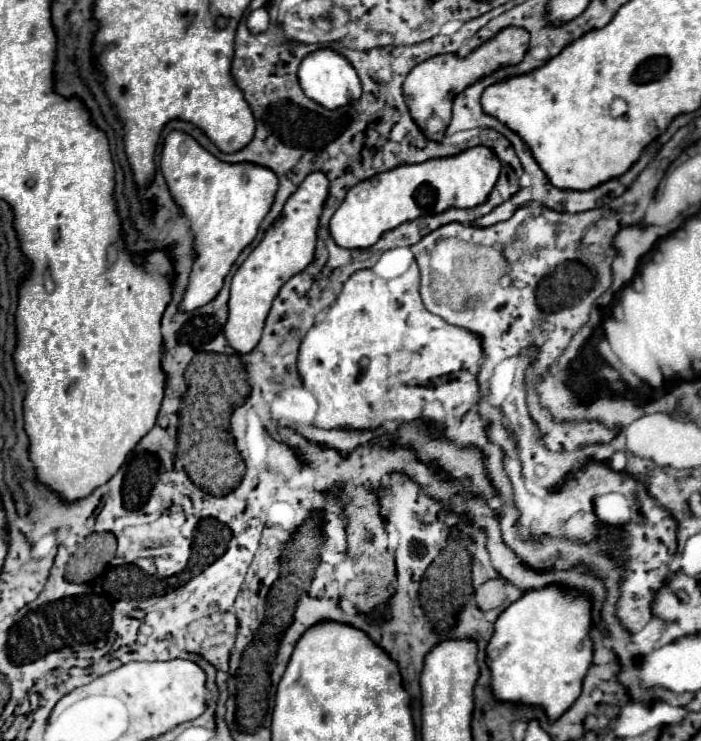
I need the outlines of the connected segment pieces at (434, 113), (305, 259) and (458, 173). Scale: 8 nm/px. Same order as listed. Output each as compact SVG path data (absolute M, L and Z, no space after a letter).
M507 27L501 33L497 33L493 39L483 43L479 49L469 53L465 59L449 53L449 55L431 57L419 63L417 67L413 67L403 83L403 97L421 133L425 133L425 137L429 137L431 141L443 141L445 129L451 121L453 99L469 85L477 83L483 77L489 77L493 71L501 67L517 65L527 53L527 47L529 47L529 33L519 27Z
M311 173L299 185L299 189L287 199L279 219L265 231L261 243L251 251L251 255L243 261L231 281L231 297L229 297L229 317L225 323L225 339L237 353L249 353L261 339L261 331L271 309L273 299L277 297L283 283L287 283L293 275L301 273L311 261L315 253L319 215L323 211L323 203L329 193L329 179L323 173Z
M471 147L453 157L429 159L417 165L399 165L379 173L349 189L345 201L331 217L331 237L343 249L367 249L375 245L385 231L395 229L405 221L437 215L451 207L473 209L483 205L497 183L499 169L501 163L491 149Z

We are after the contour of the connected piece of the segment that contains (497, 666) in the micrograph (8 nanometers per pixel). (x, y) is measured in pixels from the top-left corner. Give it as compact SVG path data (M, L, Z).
M557 585L527 591L519 601L511 603L497 617L493 637L485 649L493 697L501 703L541 707L551 723L557 721L555 717L561 717L581 695L581 683L591 665L589 609L587 597Z

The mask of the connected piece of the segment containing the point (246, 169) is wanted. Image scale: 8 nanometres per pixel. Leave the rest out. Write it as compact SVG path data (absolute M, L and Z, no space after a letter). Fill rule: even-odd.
M171 131L167 135L161 153L161 171L173 201L183 217L187 217L193 233L197 257L191 267L187 291L179 303L181 311L193 311L217 297L231 265L255 239L263 217L273 205L277 175L253 163L223 163L205 151L191 135L181 131Z

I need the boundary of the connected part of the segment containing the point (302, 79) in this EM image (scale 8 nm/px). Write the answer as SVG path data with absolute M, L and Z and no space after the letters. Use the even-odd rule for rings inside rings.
M319 49L315 53L309 53L301 65L299 65L299 83L303 93L315 101L317 105L325 107L325 109L339 109L345 107L353 101L359 101L361 97L361 81L357 77L357 71L349 65L349 61L345 57L341 57L339 53L331 51L331 49Z

